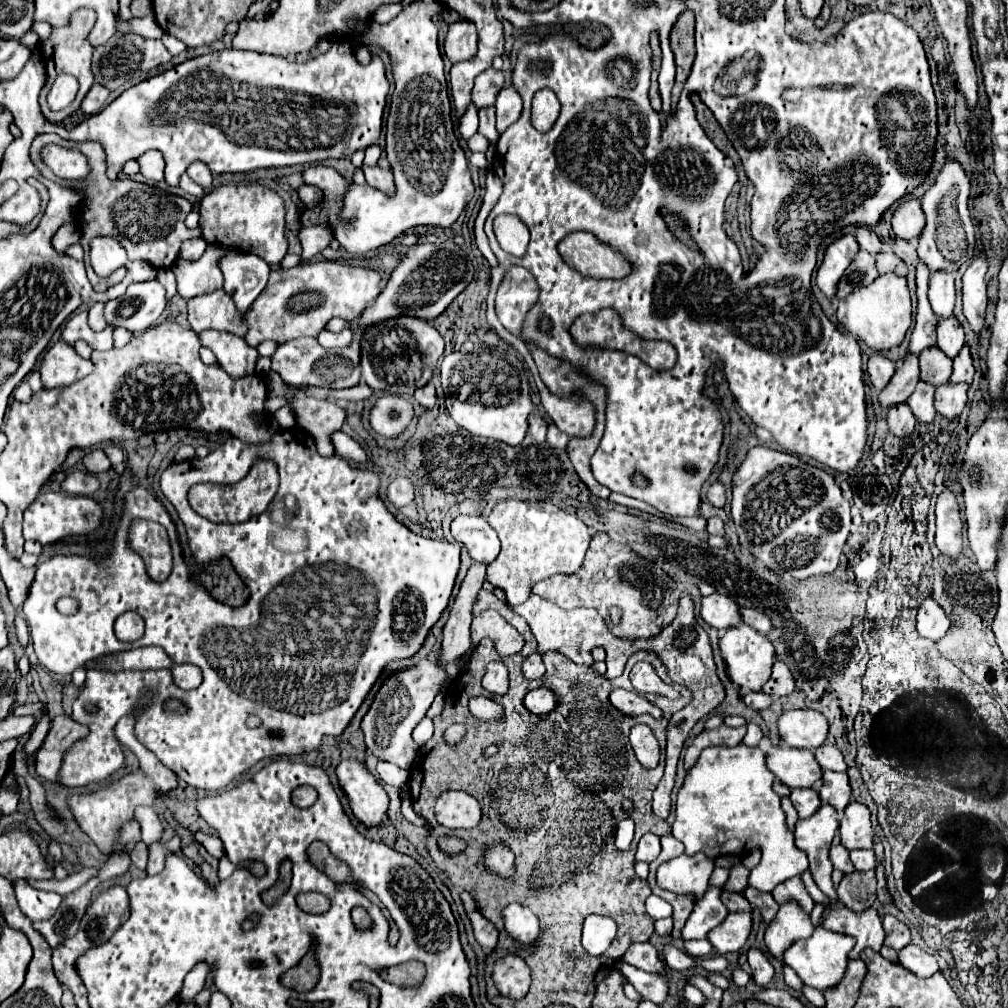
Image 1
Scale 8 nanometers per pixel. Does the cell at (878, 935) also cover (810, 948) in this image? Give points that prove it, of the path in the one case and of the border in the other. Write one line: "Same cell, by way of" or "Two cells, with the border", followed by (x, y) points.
Two cells, with the border (821, 925), (827, 931), (850, 935), (856, 939), (856, 945), (849, 953), (850, 960)

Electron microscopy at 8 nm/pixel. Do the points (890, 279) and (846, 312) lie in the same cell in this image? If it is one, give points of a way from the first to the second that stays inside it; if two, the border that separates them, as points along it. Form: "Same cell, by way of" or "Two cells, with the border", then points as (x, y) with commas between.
Same cell, by way of (871, 304)

